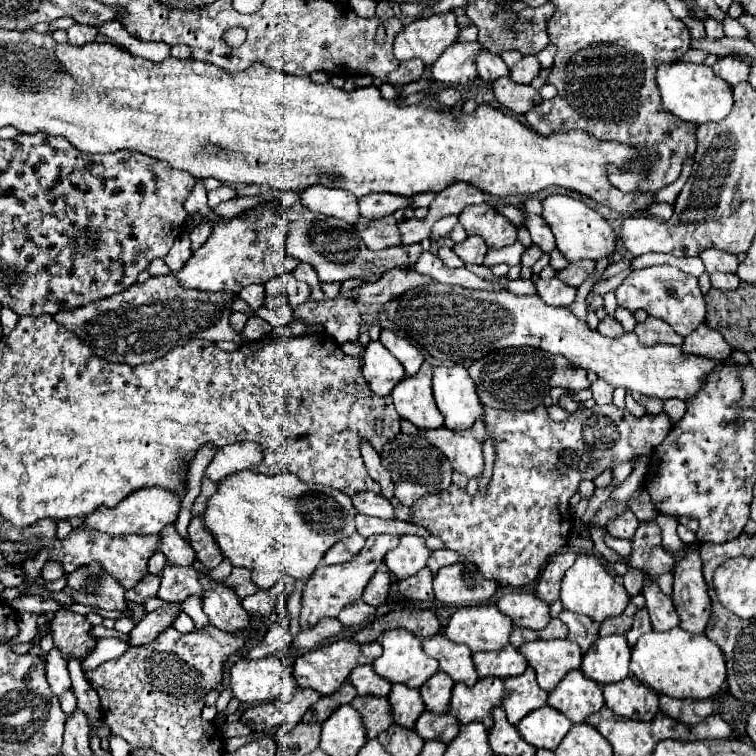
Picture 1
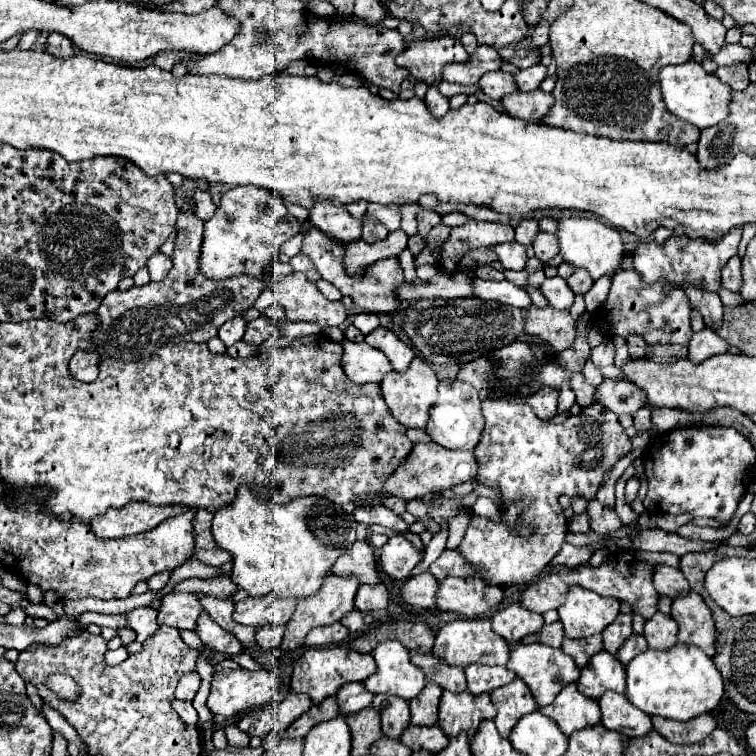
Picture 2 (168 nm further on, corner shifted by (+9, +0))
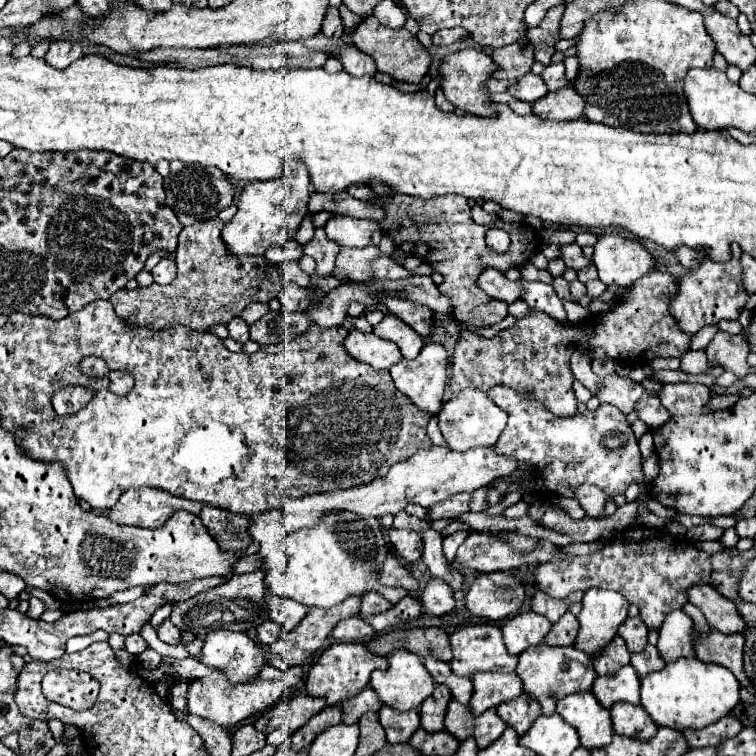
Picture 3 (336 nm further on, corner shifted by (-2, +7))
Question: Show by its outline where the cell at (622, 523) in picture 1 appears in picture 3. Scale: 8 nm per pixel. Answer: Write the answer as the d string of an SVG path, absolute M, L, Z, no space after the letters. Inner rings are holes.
M579 485L575 487L575 499L581 503L581 507L585 509L587 517L593 517L593 519L605 519L605 501L607 501L607 495L593 487L593 485Z

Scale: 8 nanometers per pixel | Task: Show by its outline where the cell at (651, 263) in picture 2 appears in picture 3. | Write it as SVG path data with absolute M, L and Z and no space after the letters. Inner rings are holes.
M731 245L729 261L711 261L709 257L703 255L703 261L699 263L699 267L687 271L687 275L683 275L679 279L677 293L669 297L669 309L685 333L693 335L705 325L711 325L711 323L715 325L721 319L739 317L739 313L743 311L743 305L747 303L747 297L749 297L749 293L741 287L739 257L741 257L739 245Z

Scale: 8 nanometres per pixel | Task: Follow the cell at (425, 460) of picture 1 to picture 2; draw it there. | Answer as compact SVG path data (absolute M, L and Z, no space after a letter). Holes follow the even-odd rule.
M410 500L406 504L406 510L414 516L414 518L424 518L428 516L428 506L422 502L422 500Z

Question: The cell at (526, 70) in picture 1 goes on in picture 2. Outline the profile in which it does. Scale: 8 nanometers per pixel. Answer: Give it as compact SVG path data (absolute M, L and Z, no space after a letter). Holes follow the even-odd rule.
M536 64L536 68L520 70L514 78L516 78L516 84L518 84L518 88L520 88L522 92L532 92L532 90L536 90L536 88L542 84L542 80L546 78L546 66Z

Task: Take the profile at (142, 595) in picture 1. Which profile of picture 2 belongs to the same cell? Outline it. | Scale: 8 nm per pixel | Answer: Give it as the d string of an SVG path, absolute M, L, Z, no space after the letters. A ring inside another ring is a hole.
M144 606L144 608L136 608L132 612L128 612L128 622L134 628L134 632L138 634L136 640L144 642L146 638L150 638L156 630L158 630L158 622L156 622L156 610Z

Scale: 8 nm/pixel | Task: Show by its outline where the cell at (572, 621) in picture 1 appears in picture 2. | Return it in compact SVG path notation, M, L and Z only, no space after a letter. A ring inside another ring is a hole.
M600 634L584 638L584 640L564 638L564 644L562 644L562 652L568 654L568 656L572 656L578 668L584 668L594 654L602 652L602 648L604 646L602 646L602 636Z

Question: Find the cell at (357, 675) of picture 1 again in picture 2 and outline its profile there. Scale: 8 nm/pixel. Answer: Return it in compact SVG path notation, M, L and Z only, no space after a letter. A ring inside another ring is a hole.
M362 682L344 684L336 694L336 702L340 706L340 716L360 712L360 710L368 708L372 704L372 698L374 696L364 688Z

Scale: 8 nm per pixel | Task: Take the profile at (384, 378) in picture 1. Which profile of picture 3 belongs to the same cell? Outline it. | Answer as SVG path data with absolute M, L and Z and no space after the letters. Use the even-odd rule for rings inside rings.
M359 329L349 331L345 339L345 349L353 359L367 363L373 369L389 369L403 359L395 343L379 339L375 333L361 333Z

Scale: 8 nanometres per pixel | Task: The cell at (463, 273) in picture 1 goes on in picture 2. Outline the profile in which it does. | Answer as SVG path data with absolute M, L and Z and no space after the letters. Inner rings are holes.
M480 278L474 280L474 292L478 298L484 300L496 300L500 304L508 304L514 308L530 308L532 300L528 292L508 280L502 282L484 282Z

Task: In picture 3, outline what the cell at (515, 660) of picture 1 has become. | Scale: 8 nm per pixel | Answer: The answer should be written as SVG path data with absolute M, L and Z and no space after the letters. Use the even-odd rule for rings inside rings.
M475 673L473 677L473 697L471 697L471 711L481 715L489 707L497 707L503 701L515 699L523 693L523 681L519 675L513 673Z

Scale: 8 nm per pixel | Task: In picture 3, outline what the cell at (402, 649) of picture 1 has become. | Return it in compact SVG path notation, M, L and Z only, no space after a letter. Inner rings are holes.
M407 649L391 653L389 669L381 675L371 675L369 685L385 705L399 711L419 709L423 699L435 689L435 681L431 673L427 673L423 659Z

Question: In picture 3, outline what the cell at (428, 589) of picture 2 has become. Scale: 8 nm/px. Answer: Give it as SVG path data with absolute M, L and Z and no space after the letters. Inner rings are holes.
M431 577L421 591L421 603L429 615L445 615L455 607L453 589L439 577Z

